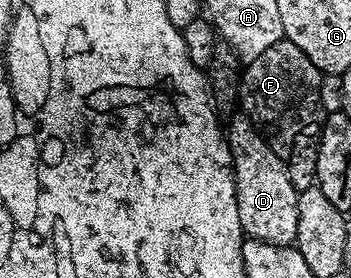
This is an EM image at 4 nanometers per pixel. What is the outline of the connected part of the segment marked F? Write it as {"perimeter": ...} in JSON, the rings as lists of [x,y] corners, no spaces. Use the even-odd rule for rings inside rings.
{"perimeter":[[[286,38],[273,42],[265,54],[257,54],[242,69],[239,81],[239,99],[242,115],[251,119],[263,133],[267,145],[281,158],[285,174],[297,190],[315,184],[315,167],[319,153],[319,134],[323,130],[325,113],[319,100],[321,73],[301,49]]]}

